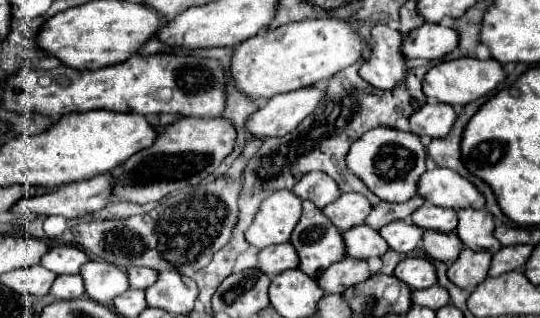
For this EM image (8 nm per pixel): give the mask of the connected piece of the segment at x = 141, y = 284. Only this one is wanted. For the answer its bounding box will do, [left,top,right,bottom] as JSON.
[127,268,157,290]

